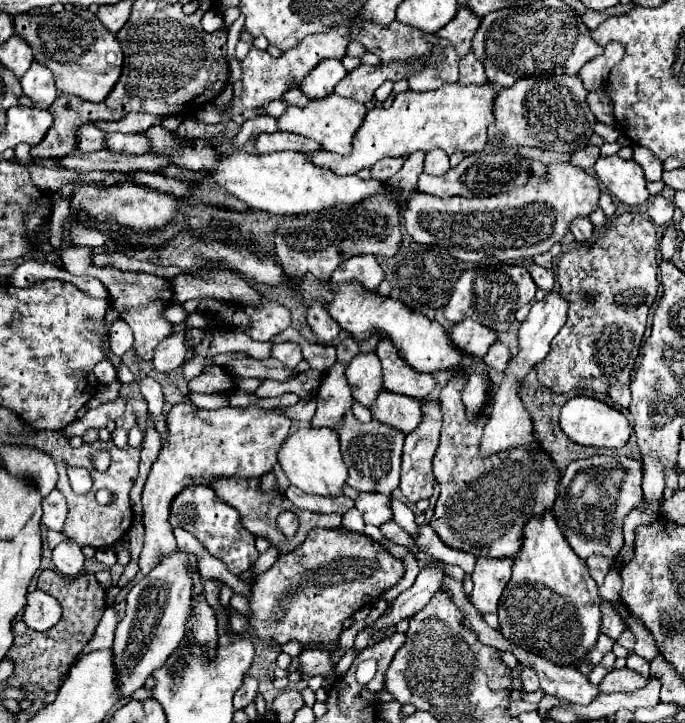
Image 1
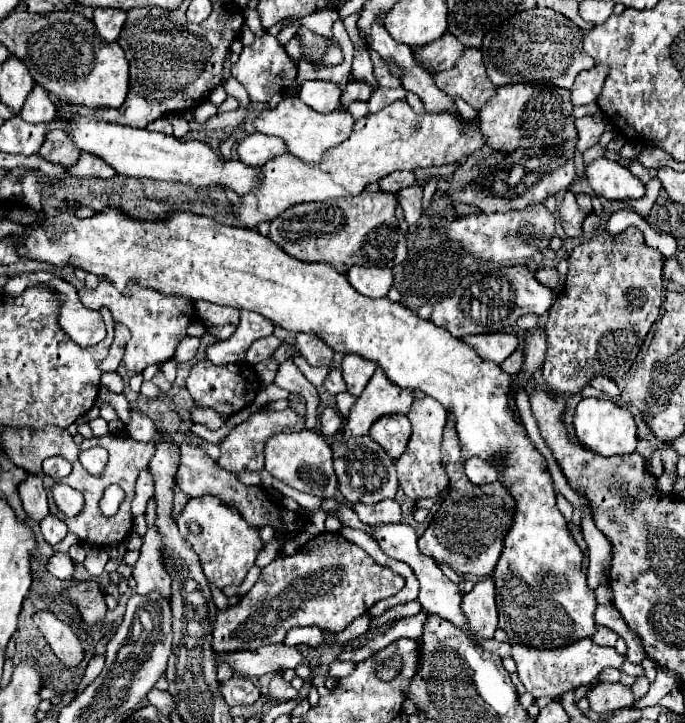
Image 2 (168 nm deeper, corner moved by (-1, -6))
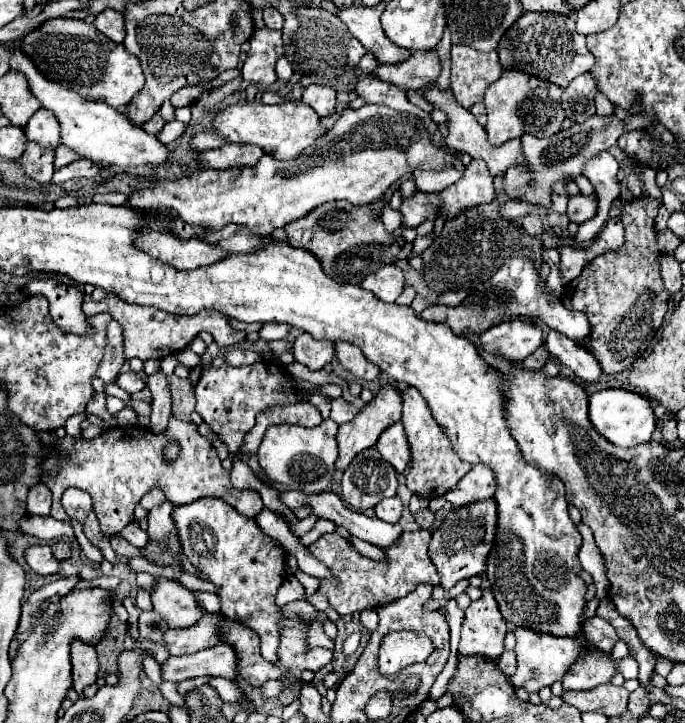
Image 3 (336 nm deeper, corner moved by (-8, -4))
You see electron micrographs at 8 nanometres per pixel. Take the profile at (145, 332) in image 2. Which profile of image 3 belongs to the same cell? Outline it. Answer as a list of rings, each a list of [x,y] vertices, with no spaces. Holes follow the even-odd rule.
[[[108,293],[102,301],[86,299],[84,305],[82,305],[82,309],[84,309],[86,315],[110,313],[124,327],[124,357],[126,359],[138,357],[138,359],[146,361],[146,359],[168,357],[172,353],[182,351],[202,331],[212,333],[214,339],[216,339],[216,343],[220,347],[230,347],[234,343],[244,341],[244,337],[246,337],[244,331],[234,331],[228,325],[228,317],[224,317],[222,313],[218,313],[214,309],[208,309],[208,311],[202,309],[200,313],[196,313],[192,317],[190,315],[174,315],[174,313],[166,313],[166,311],[156,309],[156,307],[142,307],[142,305],[126,303],[126,301],[122,301],[120,297],[116,297],[112,293]],[[234,335],[236,335],[236,339],[234,339]]]

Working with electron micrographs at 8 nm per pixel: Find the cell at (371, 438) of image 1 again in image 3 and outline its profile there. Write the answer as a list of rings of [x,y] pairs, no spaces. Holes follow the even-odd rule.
[[[364,449],[342,475],[342,499],[348,507],[366,511],[378,501],[396,495],[396,475],[396,469],[382,459],[378,449]]]

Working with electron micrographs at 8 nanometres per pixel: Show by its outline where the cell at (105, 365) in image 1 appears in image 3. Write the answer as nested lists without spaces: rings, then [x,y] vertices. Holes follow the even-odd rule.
[[[130,371],[130,373],[120,373],[120,375],[116,377],[114,383],[116,383],[118,387],[122,387],[124,391],[128,391],[130,395],[132,395],[132,393],[138,393],[138,391],[144,389],[144,381],[142,381],[142,377],[140,377],[138,373],[134,373],[134,371]]]

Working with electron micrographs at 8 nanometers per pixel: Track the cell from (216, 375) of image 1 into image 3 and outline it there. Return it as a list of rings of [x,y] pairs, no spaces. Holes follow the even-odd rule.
[[[264,361],[242,367],[204,365],[196,383],[196,413],[200,413],[210,429],[228,445],[232,455],[238,453],[244,433],[252,429],[254,419],[260,411],[292,403],[296,403],[294,385],[288,379],[288,371],[276,363],[274,369]]]

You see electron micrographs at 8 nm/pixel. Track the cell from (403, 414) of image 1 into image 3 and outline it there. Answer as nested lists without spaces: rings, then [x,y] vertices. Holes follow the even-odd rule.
[[[402,421],[390,425],[378,439],[376,449],[380,451],[380,455],[394,465],[394,469],[398,473],[402,473],[410,461],[410,445],[404,433],[404,425]]]

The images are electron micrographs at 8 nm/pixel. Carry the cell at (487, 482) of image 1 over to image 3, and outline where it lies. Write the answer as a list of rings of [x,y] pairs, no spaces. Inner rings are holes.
[[[494,497],[484,501],[474,501],[472,505],[464,505],[464,507],[456,507],[454,511],[448,511],[442,525],[432,533],[432,541],[428,549],[430,561],[436,565],[438,575],[442,579],[440,585],[444,589],[452,589],[458,581],[484,573],[486,559],[494,547],[496,529],[498,529],[498,509]]]

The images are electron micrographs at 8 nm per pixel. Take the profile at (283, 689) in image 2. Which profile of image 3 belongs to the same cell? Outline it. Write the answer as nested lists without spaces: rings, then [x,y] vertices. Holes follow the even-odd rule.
[[[204,497],[188,505],[178,505],[172,515],[178,525],[184,555],[194,567],[202,569],[208,581],[220,585],[220,611],[230,619],[246,623],[258,633],[264,659],[268,659],[270,663],[278,661],[278,645],[282,635],[280,621],[286,615],[298,615],[309,623],[318,621],[323,624],[328,620],[324,613],[305,600],[294,601],[283,607],[276,605],[276,591],[280,589],[282,577],[286,573],[286,551],[278,547],[278,543],[272,541],[272,537],[268,537],[254,519],[240,515],[234,507],[218,497]]]

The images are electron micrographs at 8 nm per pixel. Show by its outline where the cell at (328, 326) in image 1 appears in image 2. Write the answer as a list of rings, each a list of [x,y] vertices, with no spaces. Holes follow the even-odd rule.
[[[297,333],[295,337],[295,347],[299,351],[299,355],[311,365],[311,367],[321,367],[321,365],[329,365],[335,351],[331,347],[327,347],[319,337],[315,335],[305,335],[305,333]]]

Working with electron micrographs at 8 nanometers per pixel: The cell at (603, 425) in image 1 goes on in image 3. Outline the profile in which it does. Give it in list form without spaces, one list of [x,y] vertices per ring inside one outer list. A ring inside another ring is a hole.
[[[606,389],[606,391],[594,393],[590,397],[588,417],[590,417],[590,423],[594,425],[594,429],[616,447],[634,447],[640,443],[648,443],[650,435],[656,427],[652,405],[644,397],[624,391],[624,389]]]

